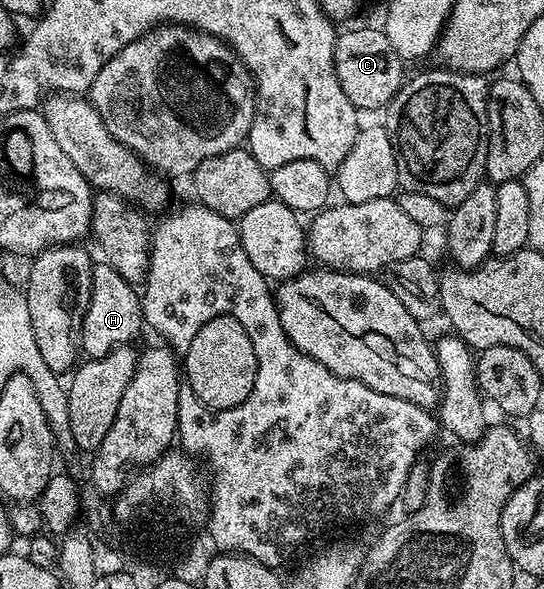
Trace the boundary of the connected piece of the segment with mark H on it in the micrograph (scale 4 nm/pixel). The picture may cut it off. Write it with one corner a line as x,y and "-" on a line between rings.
105,264
95,265
92,269
92,292
88,312
82,325
81,353
87,359
103,358
121,346
129,346
134,337
144,330
142,300
139,291
116,268

